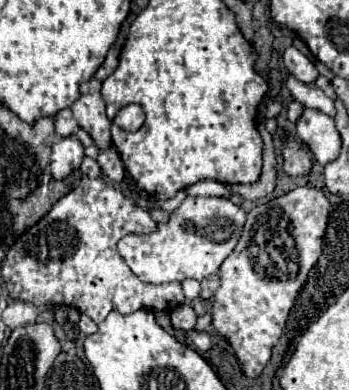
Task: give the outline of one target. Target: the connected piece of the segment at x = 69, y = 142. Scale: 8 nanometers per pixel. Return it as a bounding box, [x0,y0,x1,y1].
[51,135,83,179]

